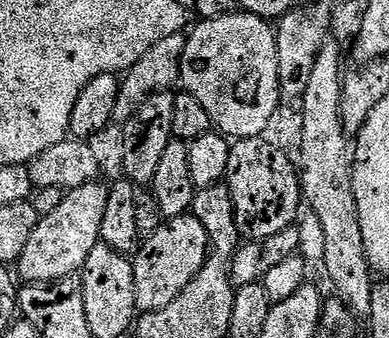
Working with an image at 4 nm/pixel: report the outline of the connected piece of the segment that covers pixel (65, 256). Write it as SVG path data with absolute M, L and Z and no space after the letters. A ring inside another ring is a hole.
M96 180L81 184L81 188L66 191L63 198L48 214L40 217L25 252L21 252L17 263L18 277L27 284L52 284L62 281L70 274L78 275L82 271L89 254L101 241L101 224L106 210L108 187Z

